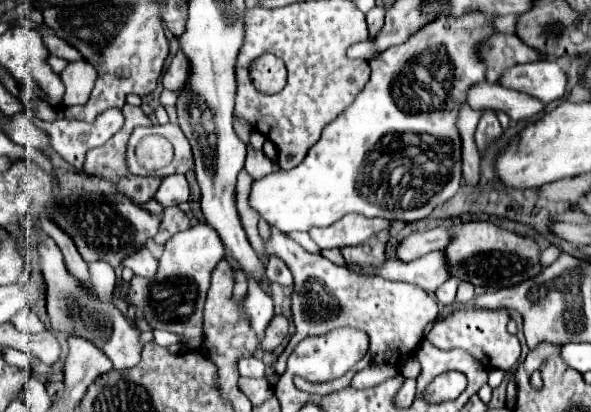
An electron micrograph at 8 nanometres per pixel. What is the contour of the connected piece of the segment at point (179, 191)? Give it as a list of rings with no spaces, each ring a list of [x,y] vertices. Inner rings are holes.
[[[170,175],[162,179],[162,185],[156,193],[156,201],[160,201],[164,207],[170,205],[180,205],[188,201],[190,197],[190,185],[186,175]]]

